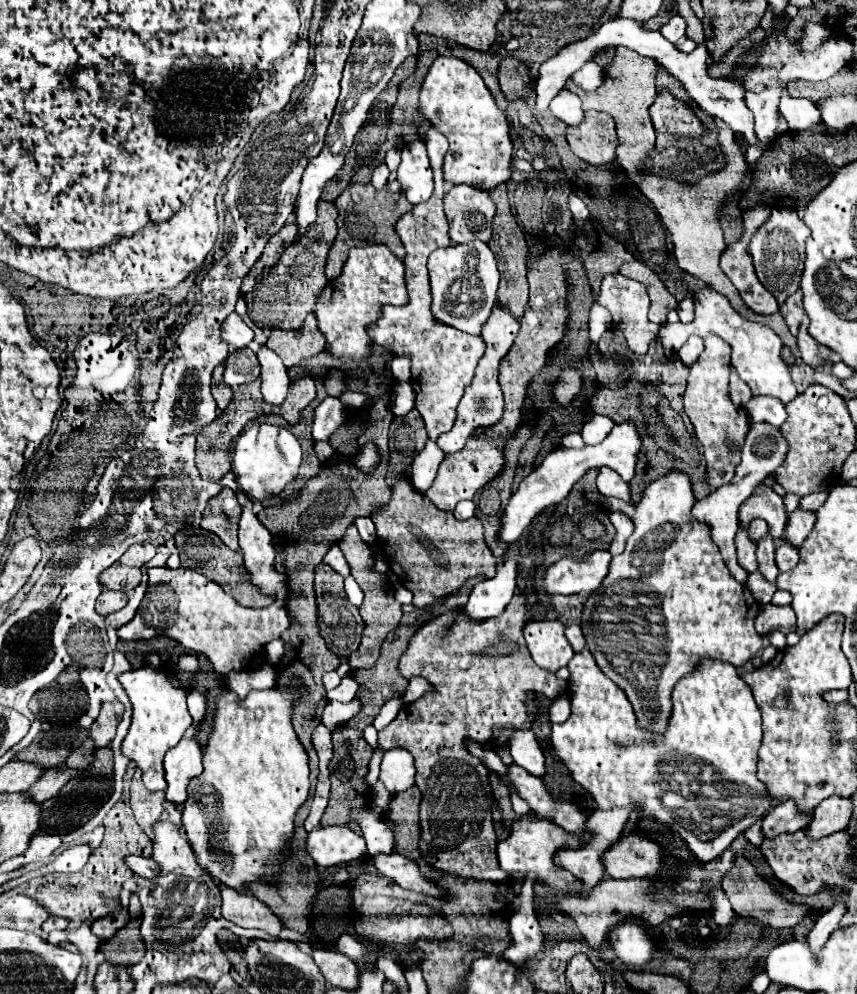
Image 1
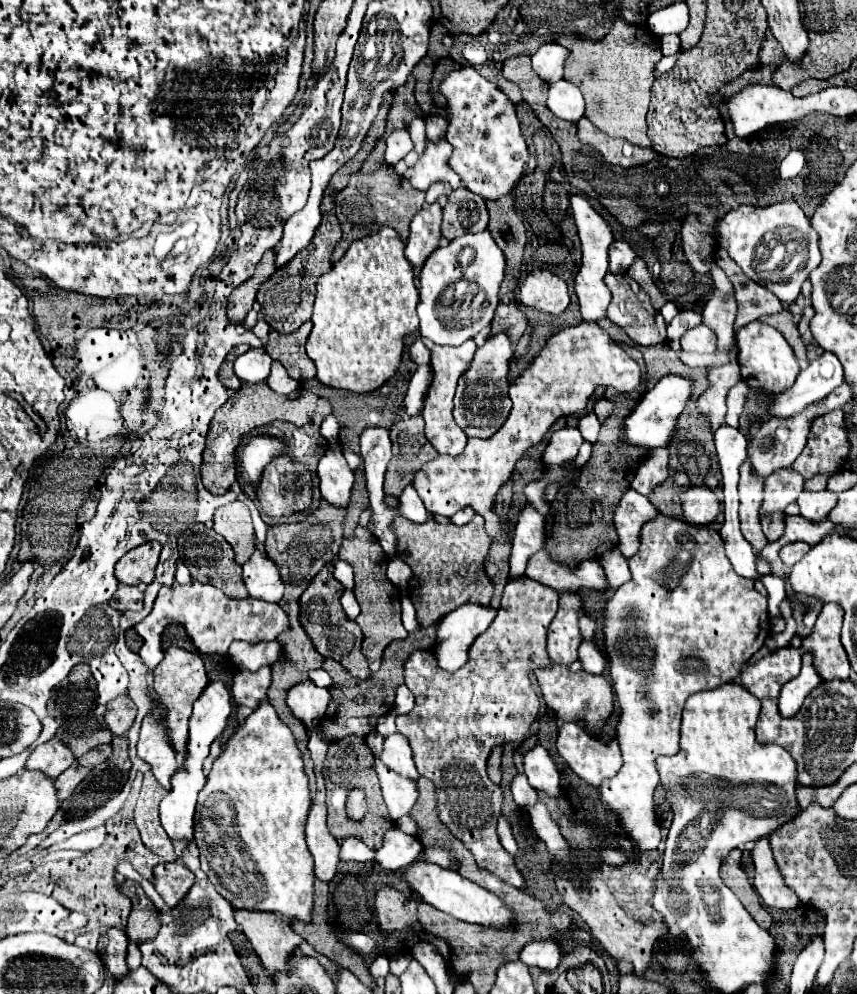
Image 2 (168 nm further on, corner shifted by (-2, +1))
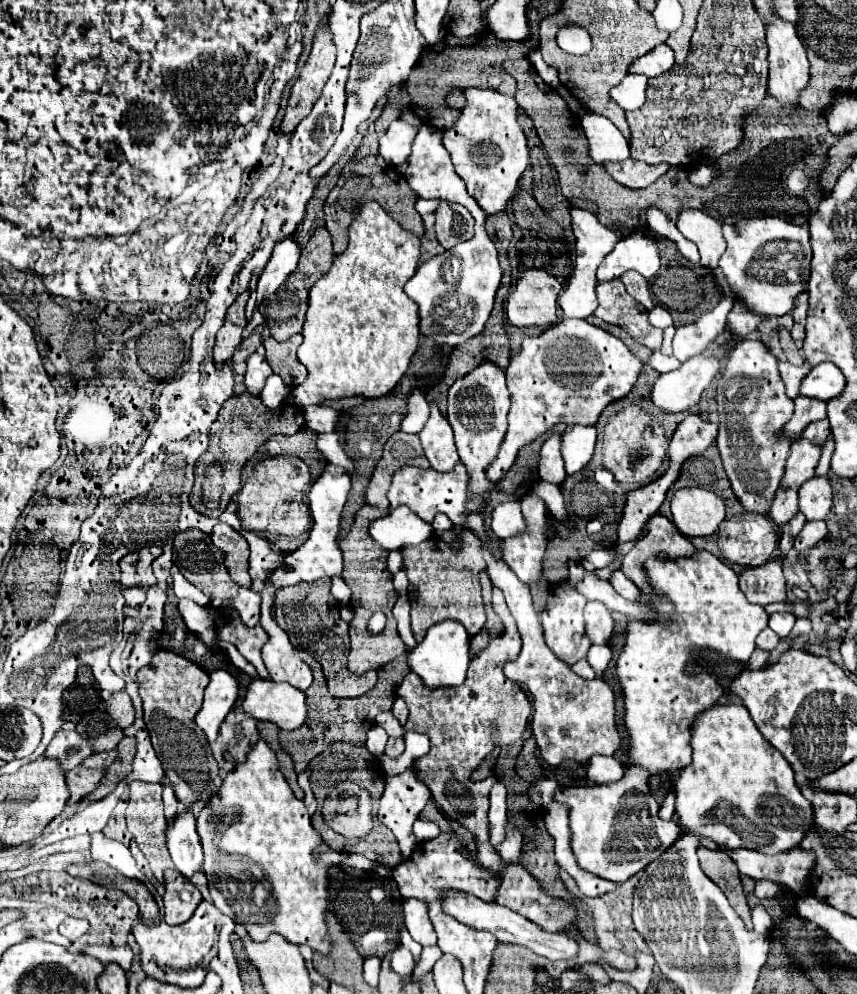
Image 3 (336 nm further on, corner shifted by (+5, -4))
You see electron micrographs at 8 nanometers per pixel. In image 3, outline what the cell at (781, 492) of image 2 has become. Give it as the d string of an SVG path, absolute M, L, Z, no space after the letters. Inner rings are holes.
M798 438L790 448L780 488L800 488L806 480L814 476L818 458L820 458L820 448L804 438Z

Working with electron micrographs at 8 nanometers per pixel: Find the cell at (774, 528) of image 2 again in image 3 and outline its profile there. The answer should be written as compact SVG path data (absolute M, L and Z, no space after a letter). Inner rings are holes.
M778 490L774 500L772 500L772 508L768 512L768 516L774 520L774 524L778 528L782 528L784 524L788 524L788 520L792 516L796 516L798 510L798 490Z

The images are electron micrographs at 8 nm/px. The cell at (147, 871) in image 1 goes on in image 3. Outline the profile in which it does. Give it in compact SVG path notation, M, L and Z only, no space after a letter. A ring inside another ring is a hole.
M168 870L164 872L164 912L168 924L182 924L192 916L198 902L202 900L202 894L198 888L180 872Z

